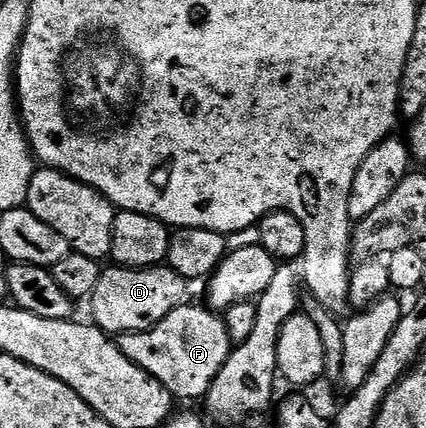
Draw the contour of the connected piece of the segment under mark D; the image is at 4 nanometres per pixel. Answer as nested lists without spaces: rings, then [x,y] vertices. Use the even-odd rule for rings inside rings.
[[[109,266],[99,278],[99,286],[95,286],[91,297],[93,304],[92,323],[110,334],[122,332],[145,332],[154,328],[171,310],[186,303],[185,288],[187,281],[168,266],[155,268],[122,268]]]

